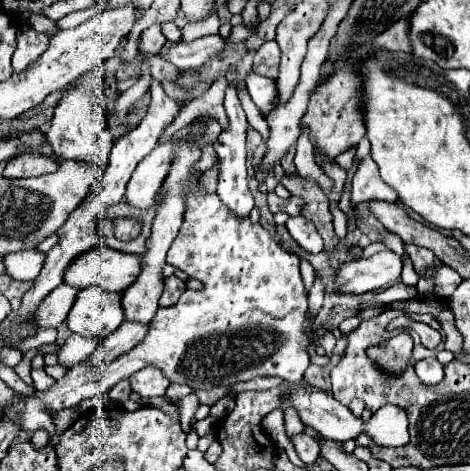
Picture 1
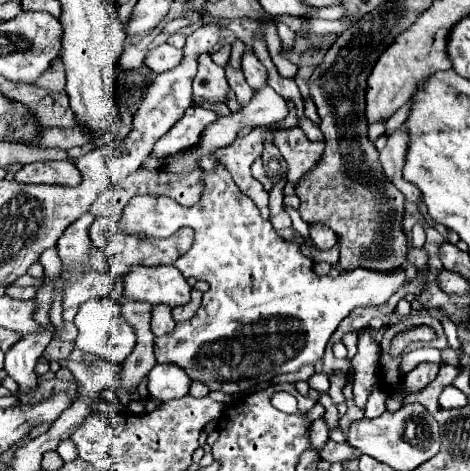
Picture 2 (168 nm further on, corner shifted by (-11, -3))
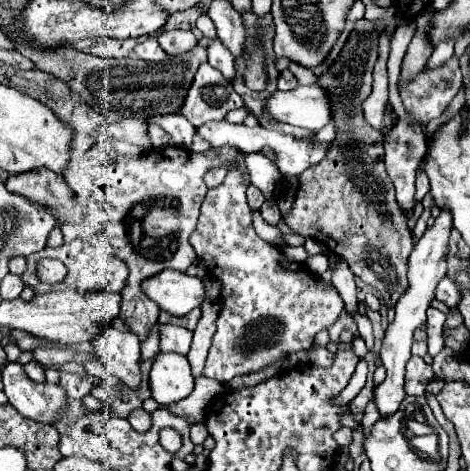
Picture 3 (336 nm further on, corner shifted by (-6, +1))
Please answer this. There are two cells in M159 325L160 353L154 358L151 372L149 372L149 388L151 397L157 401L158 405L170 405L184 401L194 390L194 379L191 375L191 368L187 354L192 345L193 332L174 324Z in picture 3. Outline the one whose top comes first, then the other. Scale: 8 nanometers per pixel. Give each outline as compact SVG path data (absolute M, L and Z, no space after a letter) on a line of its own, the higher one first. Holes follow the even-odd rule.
M174 324L159 325L160 352L187 355L192 345L193 332Z
M160 352L149 372L151 397L158 405L184 401L194 390L194 379L187 355Z

